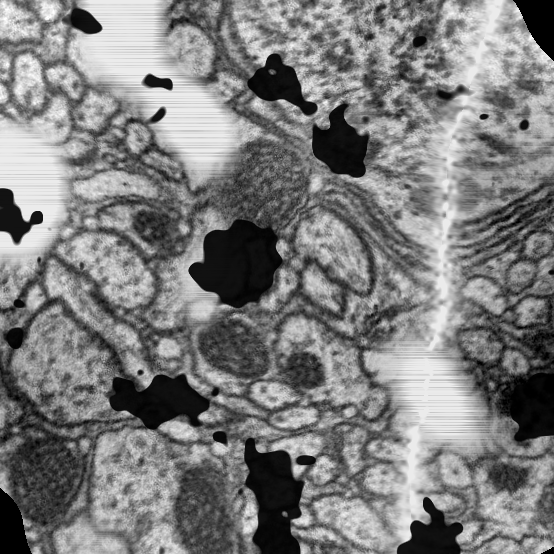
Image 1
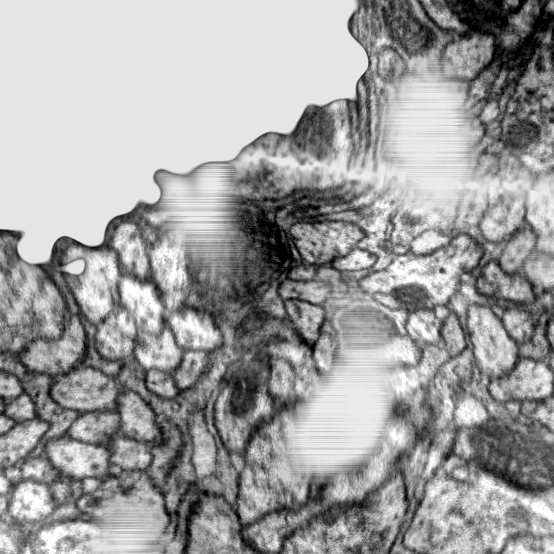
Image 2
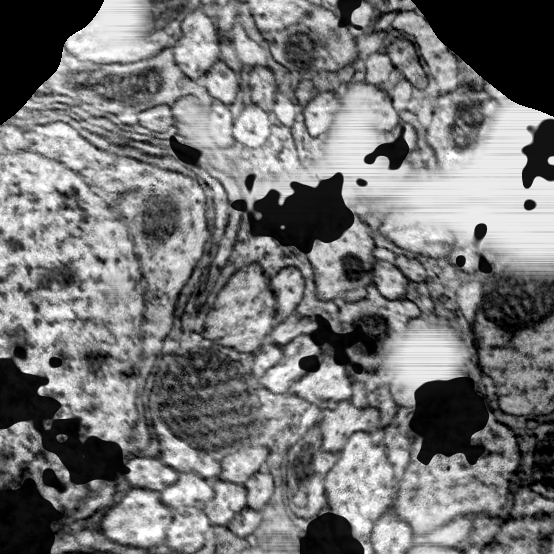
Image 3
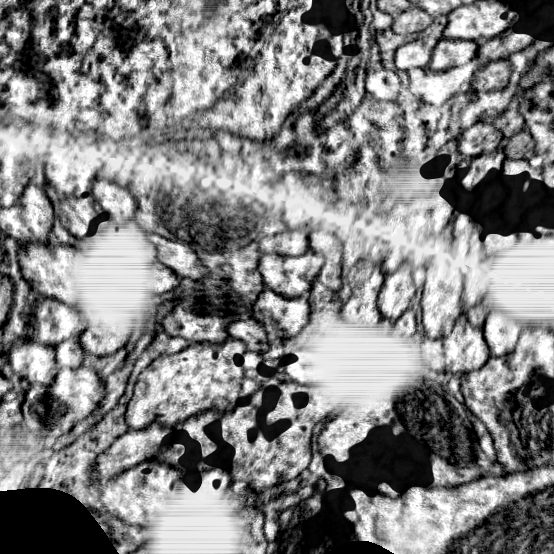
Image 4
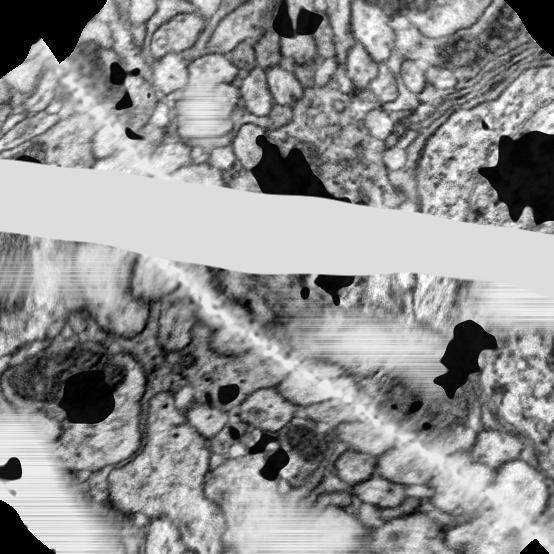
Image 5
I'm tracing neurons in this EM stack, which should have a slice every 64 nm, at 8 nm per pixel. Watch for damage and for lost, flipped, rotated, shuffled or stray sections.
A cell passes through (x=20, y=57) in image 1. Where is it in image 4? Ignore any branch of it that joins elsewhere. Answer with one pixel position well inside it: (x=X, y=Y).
(x=31, y=362)

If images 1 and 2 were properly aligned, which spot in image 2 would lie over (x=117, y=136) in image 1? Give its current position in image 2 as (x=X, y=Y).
(x=152, y=400)

